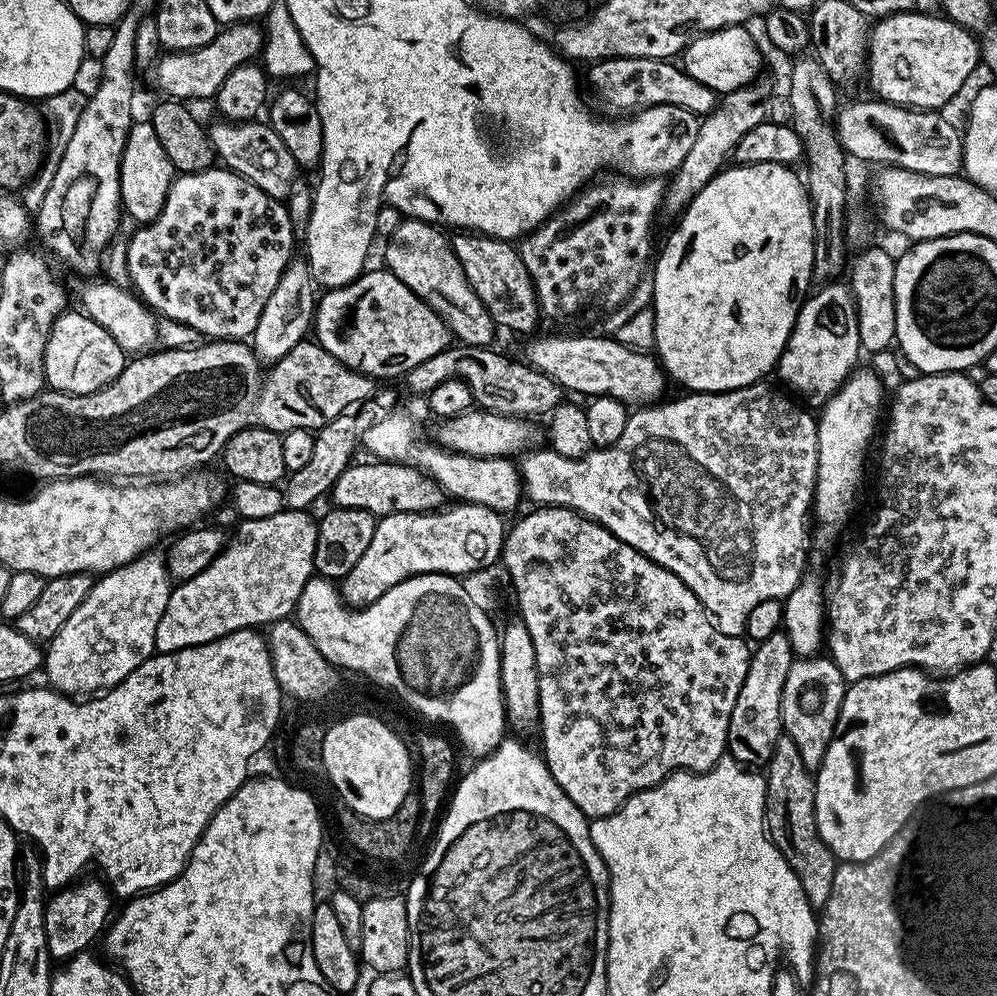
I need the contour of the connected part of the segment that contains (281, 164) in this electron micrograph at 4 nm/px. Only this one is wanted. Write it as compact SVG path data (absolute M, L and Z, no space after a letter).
M217 119L216 125L208 128L208 137L216 151L216 159L223 167L237 172L242 178L254 182L258 190L266 190L270 198L287 201L291 186L298 179L294 154L286 150L286 142L274 134L271 124L256 120Z

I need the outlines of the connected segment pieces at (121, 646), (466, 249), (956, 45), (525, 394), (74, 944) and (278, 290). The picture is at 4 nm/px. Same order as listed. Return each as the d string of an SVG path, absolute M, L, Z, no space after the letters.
M149 550L143 555L101 575L91 588L82 605L74 610L65 625L47 643L42 668L47 674L47 683L65 695L84 696L96 694L124 681L133 670L155 653L158 622L168 605L172 581L166 568L165 555L158 550Z
M467 230L453 235L451 242L454 254L462 266L462 274L466 274L466 282L470 282L474 294L478 294L482 306L486 306L490 318L501 329L535 333L536 323L542 320L542 313L534 286L522 263L519 247L507 240Z
M895 12L871 25L866 57L866 77L881 100L904 108L937 111L943 109L981 65L979 39L948 17L926 12Z
M462 343L449 346L446 350L434 354L434 358L426 358L426 362L414 366L414 370L408 372L408 388L412 392L426 394L441 382L461 380L466 382L466 386L470 386L470 394L477 409L503 416L537 418L536 416L543 417L558 407L562 402L560 385L555 384L531 364L518 358L511 360L494 349L492 346L483 348Z
M100 878L84 879L77 879L68 887L53 891L47 897L44 906L46 946L53 961L72 960L78 953L89 951L93 947L91 944L101 939L113 915L114 897L107 883Z
M294 258L268 299L268 305L264 308L263 322L255 328L250 340L250 347L261 363L276 363L307 337L316 305L316 293L314 294L312 288L314 289L314 281L307 261Z

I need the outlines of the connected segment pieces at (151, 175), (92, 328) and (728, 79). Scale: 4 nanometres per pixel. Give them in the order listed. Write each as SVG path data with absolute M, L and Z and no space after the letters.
M150 122L133 123L120 163L120 203L127 219L129 216L137 220L137 225L143 226L158 218L173 179L172 163L170 158L166 158L166 150L162 150L162 142L158 142L158 134L154 134L154 126Z
M75 311L61 312L52 324L44 350L44 379L53 392L94 394L94 390L102 390L122 374L126 353L98 322L85 316L83 311Z
M744 26L719 28L696 37L688 43L688 47L682 53L682 68L690 78L696 79L703 86L708 86L717 94L733 92L751 85L762 71L760 71L760 48L748 30Z

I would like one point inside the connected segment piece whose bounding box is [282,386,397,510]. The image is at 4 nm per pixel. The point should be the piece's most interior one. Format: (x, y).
(334, 444)

